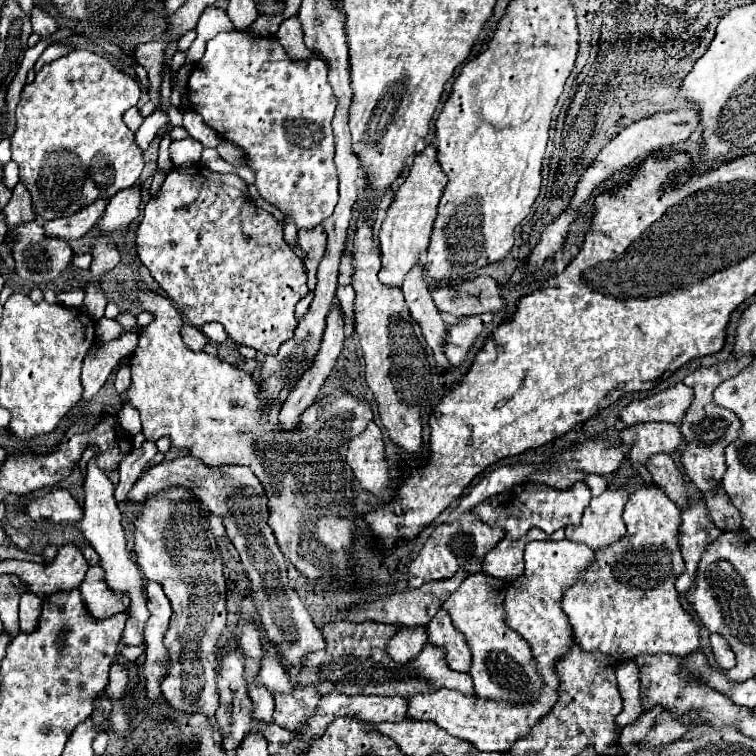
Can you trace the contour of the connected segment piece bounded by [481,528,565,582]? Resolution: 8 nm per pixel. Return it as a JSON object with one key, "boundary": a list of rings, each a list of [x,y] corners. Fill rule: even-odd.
{"boundary":[[[531,528],[527,536],[521,540],[501,540],[491,552],[483,556],[481,572],[499,580],[515,580],[523,574],[523,552],[525,546],[533,540],[565,540],[565,532],[557,530],[553,534],[545,534],[539,528]]]}

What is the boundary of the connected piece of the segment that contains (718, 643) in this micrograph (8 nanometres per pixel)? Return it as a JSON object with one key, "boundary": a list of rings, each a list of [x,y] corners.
{"boundary":[[[711,634],[709,636],[709,642],[711,642],[711,648],[713,648],[713,656],[717,660],[717,664],[723,668],[723,670],[729,670],[735,666],[735,654],[733,650],[729,648],[727,640],[723,636],[717,636],[717,634]]]}

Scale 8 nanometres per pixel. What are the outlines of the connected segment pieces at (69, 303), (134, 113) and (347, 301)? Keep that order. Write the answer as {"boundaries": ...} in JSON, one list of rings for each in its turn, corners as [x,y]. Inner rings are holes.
{"boundaries":[[[[71,290],[71,292],[59,292],[57,294],[59,302],[67,308],[79,308],[81,302],[83,302],[83,296],[85,296],[83,290]]],[[[129,108],[129,110],[125,112],[123,120],[125,120],[127,128],[135,128],[135,130],[137,130],[137,128],[141,126],[141,122],[143,122],[143,116],[141,116],[141,112],[139,112],[137,108]]],[[[339,286],[337,288],[337,300],[341,302],[344,317],[353,320],[353,300],[355,300],[353,286]]]]}

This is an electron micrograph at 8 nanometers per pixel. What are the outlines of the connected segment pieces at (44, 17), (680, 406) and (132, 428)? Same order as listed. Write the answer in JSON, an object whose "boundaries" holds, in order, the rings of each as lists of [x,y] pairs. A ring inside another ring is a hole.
{"boundaries":[[[[33,8],[31,24],[33,24],[33,32],[35,32],[41,40],[47,40],[51,34],[57,32],[55,20],[53,20],[47,12],[43,12],[43,10],[39,10],[39,8]]],[[[683,382],[669,386],[653,396],[633,400],[621,412],[621,420],[631,426],[637,422],[673,422],[679,424],[693,402],[693,390]]],[[[123,406],[117,414],[117,420],[121,424],[123,430],[127,430],[131,436],[135,436],[137,432],[141,432],[141,420],[139,420],[139,412],[135,412],[131,406]]]]}

